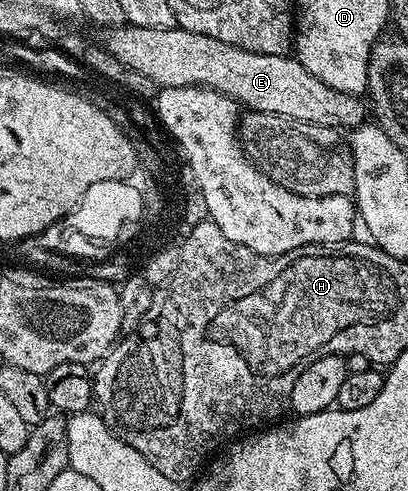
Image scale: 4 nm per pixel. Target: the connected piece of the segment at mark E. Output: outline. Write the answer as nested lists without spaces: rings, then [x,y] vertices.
[[[124,25],[110,28],[106,35],[107,51],[122,64],[149,77],[159,89],[208,87],[228,95],[244,108],[318,127],[354,129],[365,119],[365,107],[359,104],[359,95],[338,91],[323,81],[317,81],[317,77],[304,71],[298,59],[290,54],[254,55],[249,49],[217,41],[217,37],[205,37],[205,33],[187,31],[178,25],[169,29],[141,29]]]

